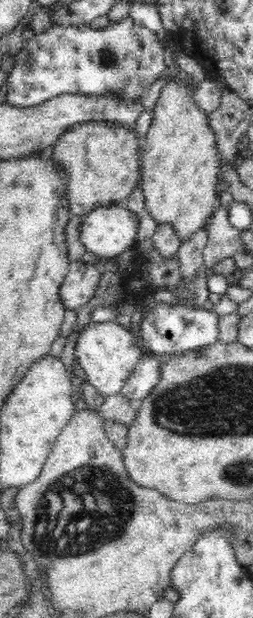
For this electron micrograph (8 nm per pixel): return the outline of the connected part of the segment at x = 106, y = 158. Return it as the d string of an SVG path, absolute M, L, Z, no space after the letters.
M86 122L75 125L57 140L57 144L53 147L54 153L51 159L54 160L54 163L59 163L69 177L67 202L72 215L85 217L96 207L121 204L137 189L137 183L142 177L139 156L143 142L134 129L127 129L119 123Z

